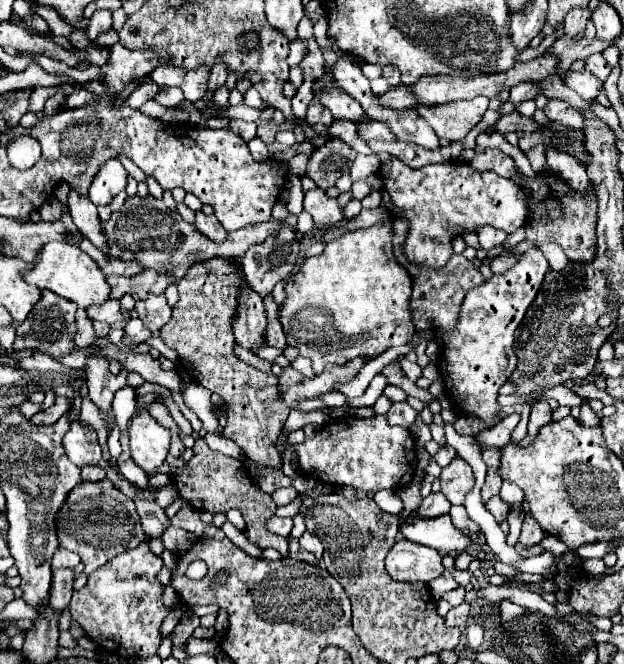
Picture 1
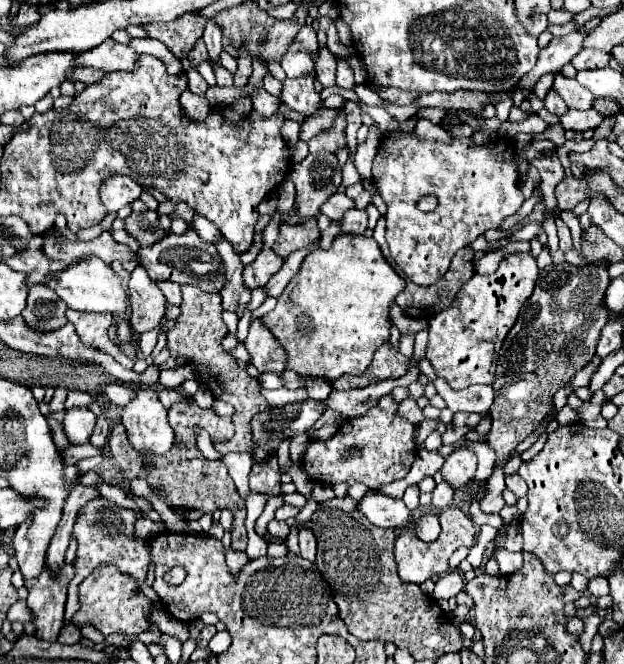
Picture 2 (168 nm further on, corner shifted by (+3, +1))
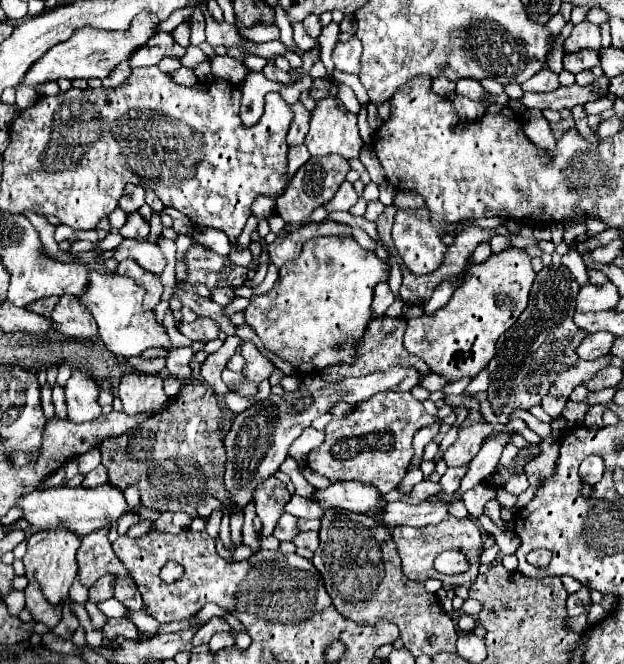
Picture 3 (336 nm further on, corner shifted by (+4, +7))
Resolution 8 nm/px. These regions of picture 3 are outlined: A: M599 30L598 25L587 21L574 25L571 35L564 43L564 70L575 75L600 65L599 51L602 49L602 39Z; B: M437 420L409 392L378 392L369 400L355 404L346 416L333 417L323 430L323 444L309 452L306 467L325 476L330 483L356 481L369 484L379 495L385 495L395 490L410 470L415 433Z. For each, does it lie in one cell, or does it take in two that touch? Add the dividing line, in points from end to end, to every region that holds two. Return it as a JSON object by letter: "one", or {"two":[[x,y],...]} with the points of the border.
{"A":{"two":[[598,51],[584,48],[566,53]]},"B":"one"}

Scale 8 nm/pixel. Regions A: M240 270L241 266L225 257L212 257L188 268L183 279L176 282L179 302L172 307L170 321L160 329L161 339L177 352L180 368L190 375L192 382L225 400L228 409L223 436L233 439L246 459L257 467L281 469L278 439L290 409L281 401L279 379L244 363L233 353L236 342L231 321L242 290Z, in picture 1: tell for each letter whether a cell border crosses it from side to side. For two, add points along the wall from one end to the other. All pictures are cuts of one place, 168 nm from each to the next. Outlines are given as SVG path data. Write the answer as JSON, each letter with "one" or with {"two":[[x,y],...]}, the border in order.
{"A":"one"}

